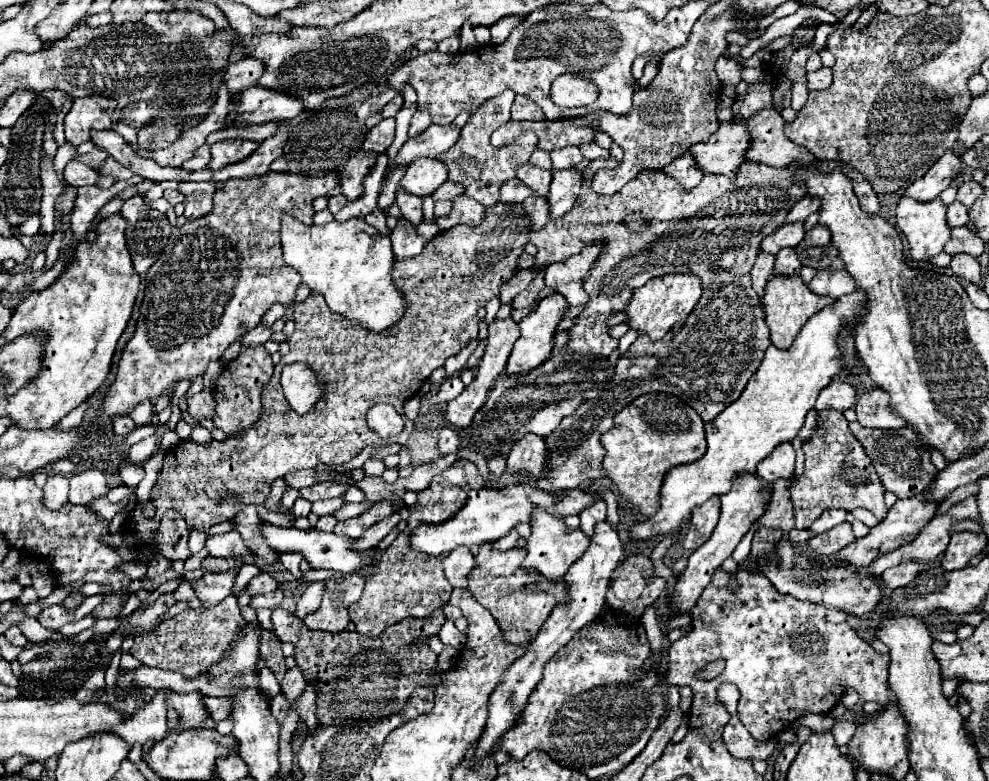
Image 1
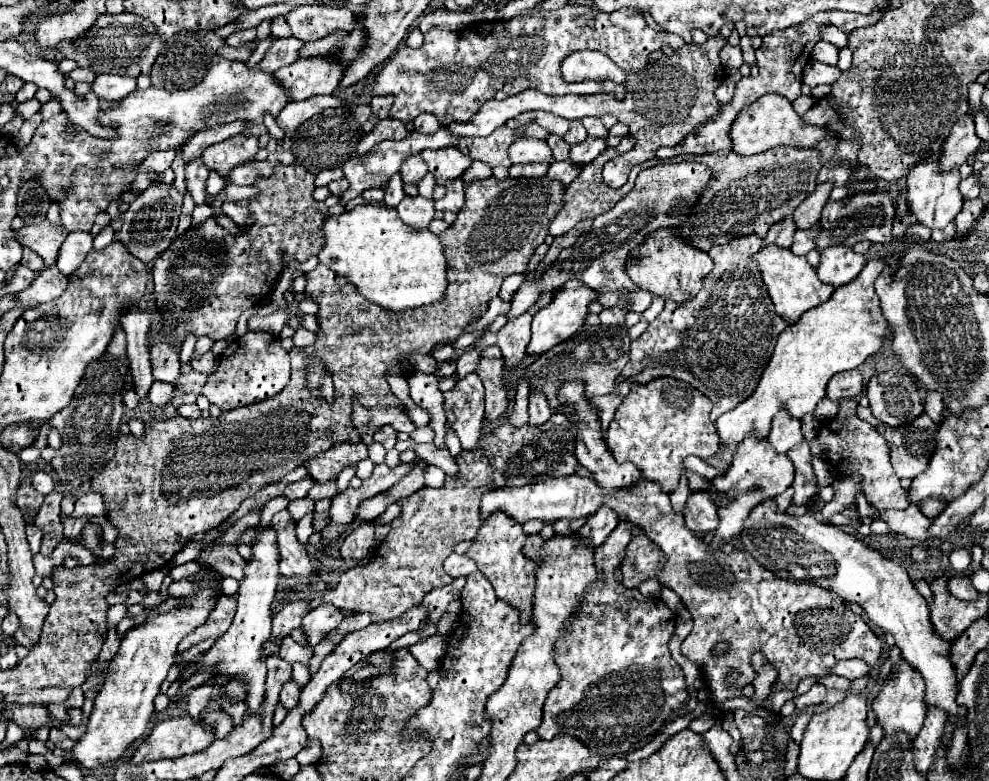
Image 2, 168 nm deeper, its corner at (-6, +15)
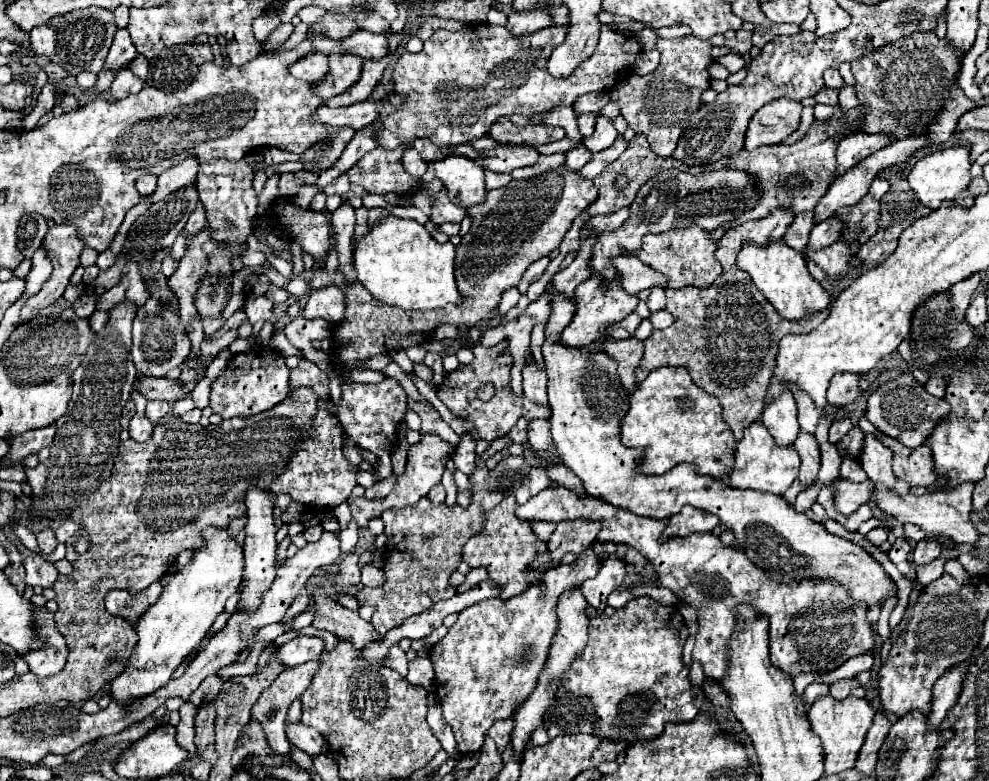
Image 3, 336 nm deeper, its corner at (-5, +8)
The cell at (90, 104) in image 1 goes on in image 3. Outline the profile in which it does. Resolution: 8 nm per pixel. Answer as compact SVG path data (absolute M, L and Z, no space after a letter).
M122 70L122 72L116 74L110 92L116 100L120 100L120 98L126 98L130 94L138 94L144 86L146 86L146 82L138 76L134 76L132 70Z

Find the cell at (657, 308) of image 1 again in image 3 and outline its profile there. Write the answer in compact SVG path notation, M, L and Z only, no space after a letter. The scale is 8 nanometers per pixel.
M688 226L688 228L672 228L660 234L646 234L642 238L642 246L630 252L628 256L636 256L650 268L662 272L668 278L670 288L684 288L684 286L706 288L722 274L722 266L714 258L716 248L718 244L710 232L698 226Z

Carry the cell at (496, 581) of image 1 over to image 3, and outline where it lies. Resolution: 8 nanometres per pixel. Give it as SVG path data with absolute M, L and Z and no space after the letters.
M510 494L510 496L504 496L496 508L484 512L482 532L472 536L464 548L464 562L468 562L472 568L476 568L476 566L488 568L490 580L494 580L502 588L500 598L518 596L530 584L534 584L540 578L540 572L530 572L528 562L534 560L534 556L538 556L538 552L546 552L546 542L538 540L534 536L530 524L526 524L526 520L520 520L516 516L514 506L516 506L516 500Z

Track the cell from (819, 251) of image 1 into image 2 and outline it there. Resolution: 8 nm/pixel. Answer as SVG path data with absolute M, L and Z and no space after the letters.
M855 193L847 205L839 205L837 201L827 203L821 211L819 219L819 233L817 233L817 249L825 249L831 245L847 245L853 247L859 241L871 243L889 243L893 241L893 221L895 221L895 207L889 195L885 193Z

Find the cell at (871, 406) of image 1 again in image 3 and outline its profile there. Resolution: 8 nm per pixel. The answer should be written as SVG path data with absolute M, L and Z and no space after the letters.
M902 374L896 380L882 384L874 394L870 394L866 404L866 418L886 436L896 438L908 448L918 448L930 436L930 432L944 418L950 416L950 404L944 398L936 398L926 392L924 384L920 384L912 374Z

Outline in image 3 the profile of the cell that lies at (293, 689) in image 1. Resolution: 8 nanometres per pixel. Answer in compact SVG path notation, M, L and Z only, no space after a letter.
M302 722L286 724L286 736L288 736L290 744L294 744L298 750L306 752L310 758L316 758L318 754L328 750L328 744L322 738L322 734Z

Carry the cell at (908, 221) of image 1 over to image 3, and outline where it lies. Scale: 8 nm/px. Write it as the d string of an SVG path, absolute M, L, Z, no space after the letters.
M964 146L956 148L946 148L946 150L936 150L924 158L920 158L914 166L912 172L908 174L908 182L912 190L918 194L920 202L928 208L940 208L944 200L954 200L954 196L962 190L968 188L972 176L970 176L970 150Z

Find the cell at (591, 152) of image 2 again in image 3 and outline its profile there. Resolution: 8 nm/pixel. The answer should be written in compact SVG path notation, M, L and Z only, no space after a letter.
M598 116L596 120L596 130L590 138L584 138L584 146L590 150L590 152L600 152L600 150L606 150L610 148L610 144L616 140L618 132L612 124L612 120L604 118L604 116Z

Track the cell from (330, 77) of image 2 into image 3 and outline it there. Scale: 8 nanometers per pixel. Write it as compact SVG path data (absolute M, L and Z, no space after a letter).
M350 52L330 54L330 80L326 84L314 84L314 90L324 100L342 94L350 86L354 86L362 74L362 58Z

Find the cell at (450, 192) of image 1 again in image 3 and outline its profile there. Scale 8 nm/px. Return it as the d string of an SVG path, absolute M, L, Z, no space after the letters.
M486 170L486 188L488 188L488 190L492 190L492 188L502 188L502 186L506 186L510 180L512 180L512 174L496 174L496 172Z

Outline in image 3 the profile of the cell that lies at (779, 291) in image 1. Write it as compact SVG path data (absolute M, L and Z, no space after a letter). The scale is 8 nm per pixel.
M784 238L772 240L766 246L746 242L738 254L738 268L752 276L758 290L786 320L800 320L802 316L812 316L814 312L820 312L830 304L830 294L826 292L826 288L810 276L804 254L790 248Z

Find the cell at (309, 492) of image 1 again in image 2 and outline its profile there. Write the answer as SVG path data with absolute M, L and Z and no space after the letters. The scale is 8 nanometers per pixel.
M307 475L307 477L299 479L299 481L293 481L293 483L289 483L289 485L285 487L283 495L287 495L289 499L299 499L299 497L305 497L313 485L315 485L315 479Z

